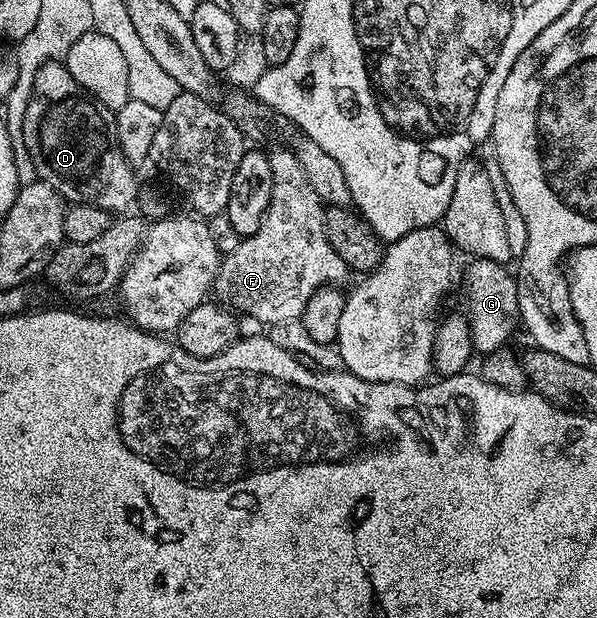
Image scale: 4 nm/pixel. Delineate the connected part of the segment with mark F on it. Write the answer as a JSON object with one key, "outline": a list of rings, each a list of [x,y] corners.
{"outline":[[[280,148],[268,154],[272,164],[272,200],[264,220],[256,232],[239,241],[239,246],[227,254],[225,251],[212,291],[221,305],[270,326],[297,323],[315,292],[323,286],[337,287],[348,275],[348,267],[333,251],[325,234],[324,204],[312,192],[300,160],[296,160],[293,149],[276,149]]]}

